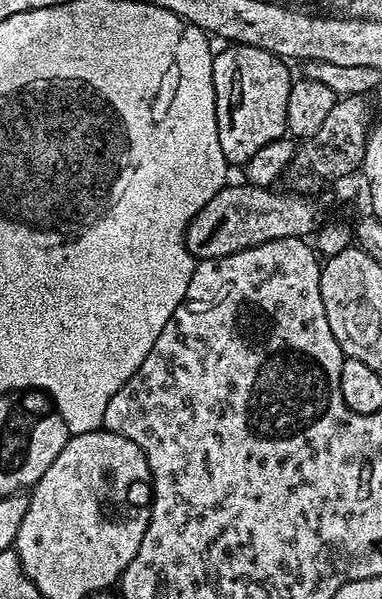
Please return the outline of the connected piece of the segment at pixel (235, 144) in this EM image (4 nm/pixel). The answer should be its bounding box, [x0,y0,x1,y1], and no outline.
[212,44,294,166]

